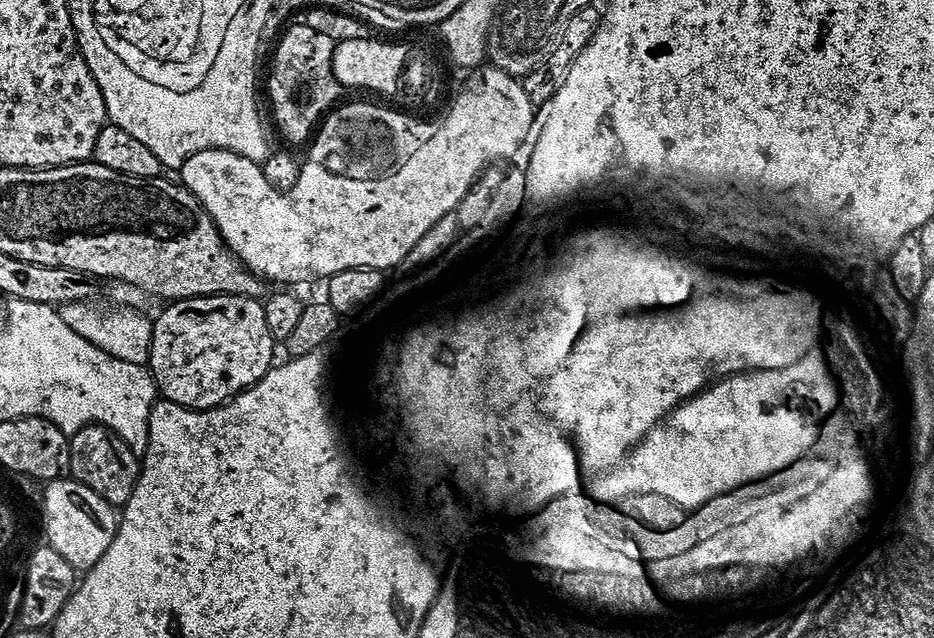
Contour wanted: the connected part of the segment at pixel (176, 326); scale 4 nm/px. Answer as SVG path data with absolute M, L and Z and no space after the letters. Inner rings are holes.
M196 296L193 300L178 300L165 307L168 309L157 318L156 324L154 320L150 328L146 368L154 381L155 391L160 391L167 403L189 410L219 408L256 383L262 308L254 301L247 296Z

